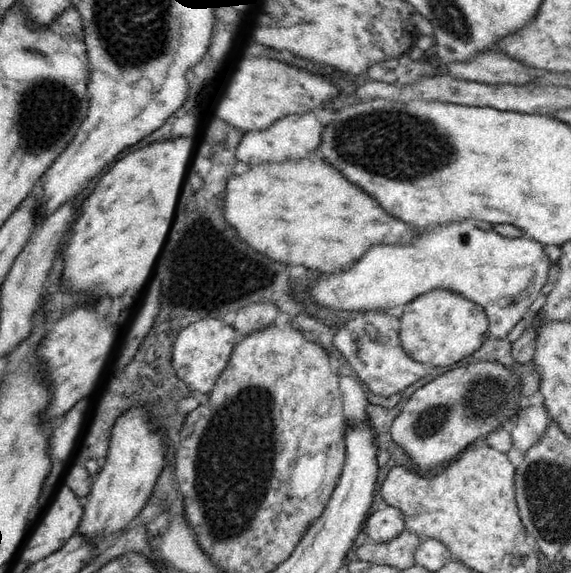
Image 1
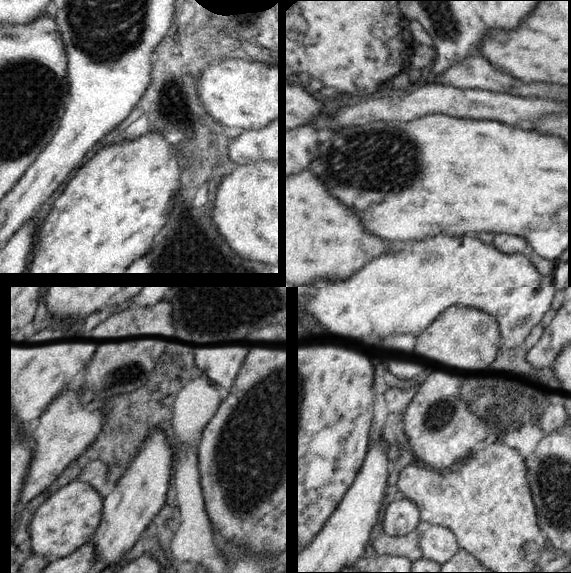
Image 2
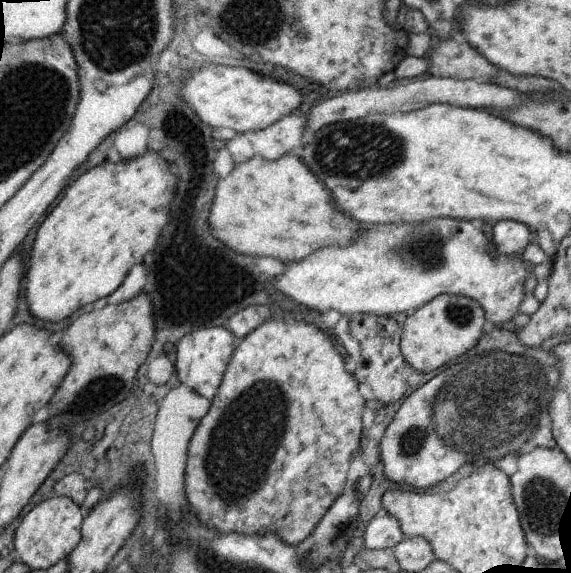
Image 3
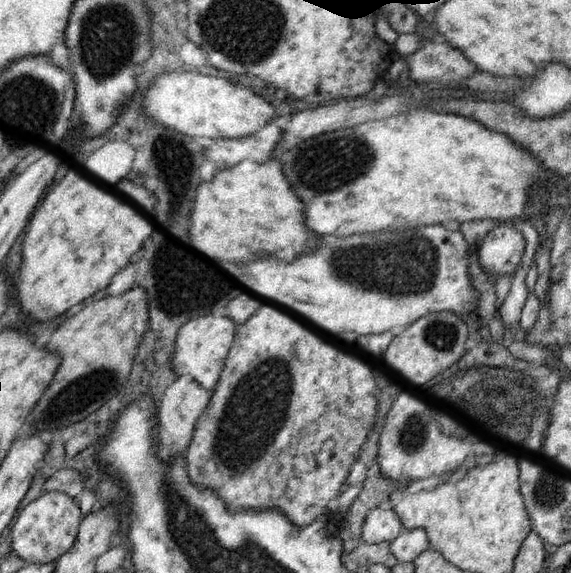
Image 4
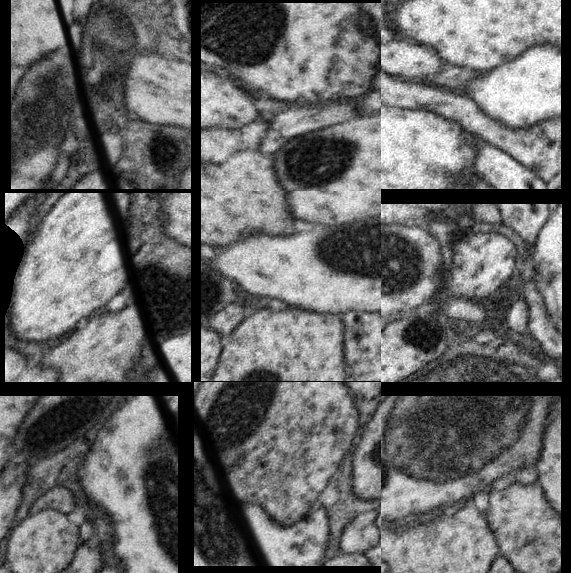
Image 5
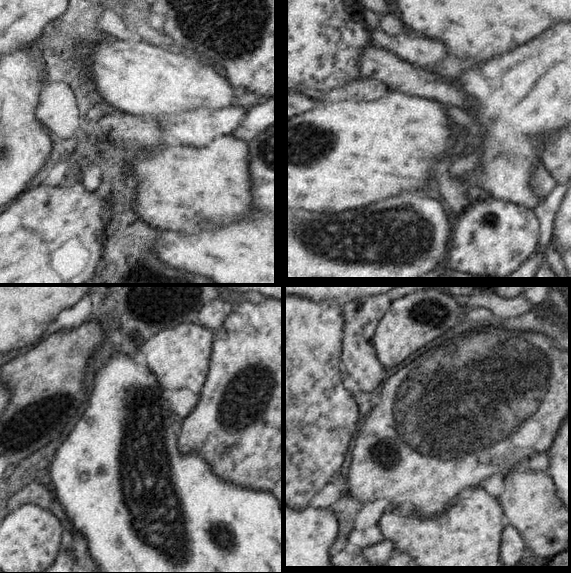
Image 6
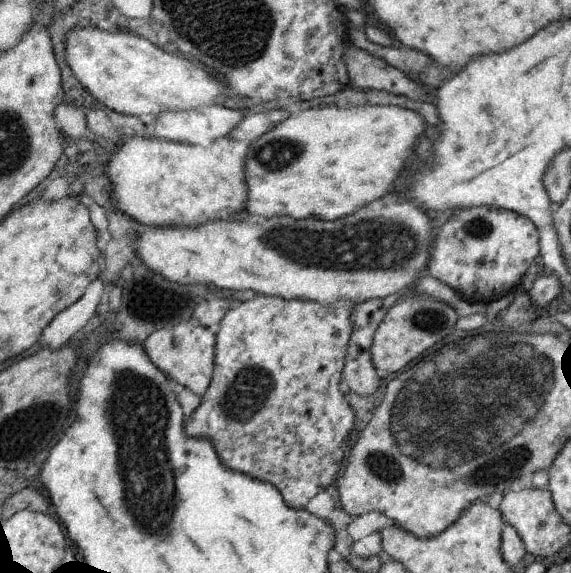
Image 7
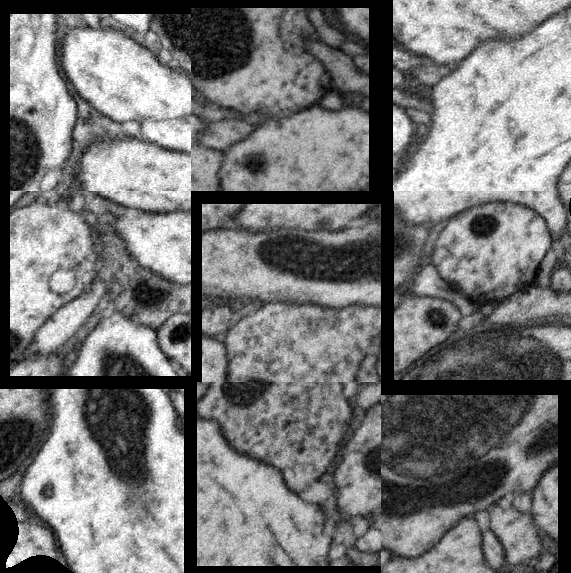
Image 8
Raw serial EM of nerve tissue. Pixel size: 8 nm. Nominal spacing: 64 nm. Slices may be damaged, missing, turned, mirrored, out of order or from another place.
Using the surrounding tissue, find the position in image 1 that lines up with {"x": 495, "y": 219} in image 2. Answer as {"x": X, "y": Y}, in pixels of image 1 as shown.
{"x": 489, "y": 206}

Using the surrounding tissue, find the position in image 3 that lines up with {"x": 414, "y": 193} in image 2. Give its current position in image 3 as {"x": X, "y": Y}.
{"x": 419, "y": 182}

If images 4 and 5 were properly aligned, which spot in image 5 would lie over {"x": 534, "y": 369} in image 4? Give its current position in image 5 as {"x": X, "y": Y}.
{"x": 525, "y": 367}

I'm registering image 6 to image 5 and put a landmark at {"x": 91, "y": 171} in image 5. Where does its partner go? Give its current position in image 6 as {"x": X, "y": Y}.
{"x": 49, "y": 177}

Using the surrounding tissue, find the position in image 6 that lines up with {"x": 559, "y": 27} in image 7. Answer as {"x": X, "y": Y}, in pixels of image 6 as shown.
{"x": 561, "y": 17}

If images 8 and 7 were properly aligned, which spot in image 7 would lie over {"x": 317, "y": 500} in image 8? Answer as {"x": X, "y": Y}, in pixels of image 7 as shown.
{"x": 311, "y": 508}

